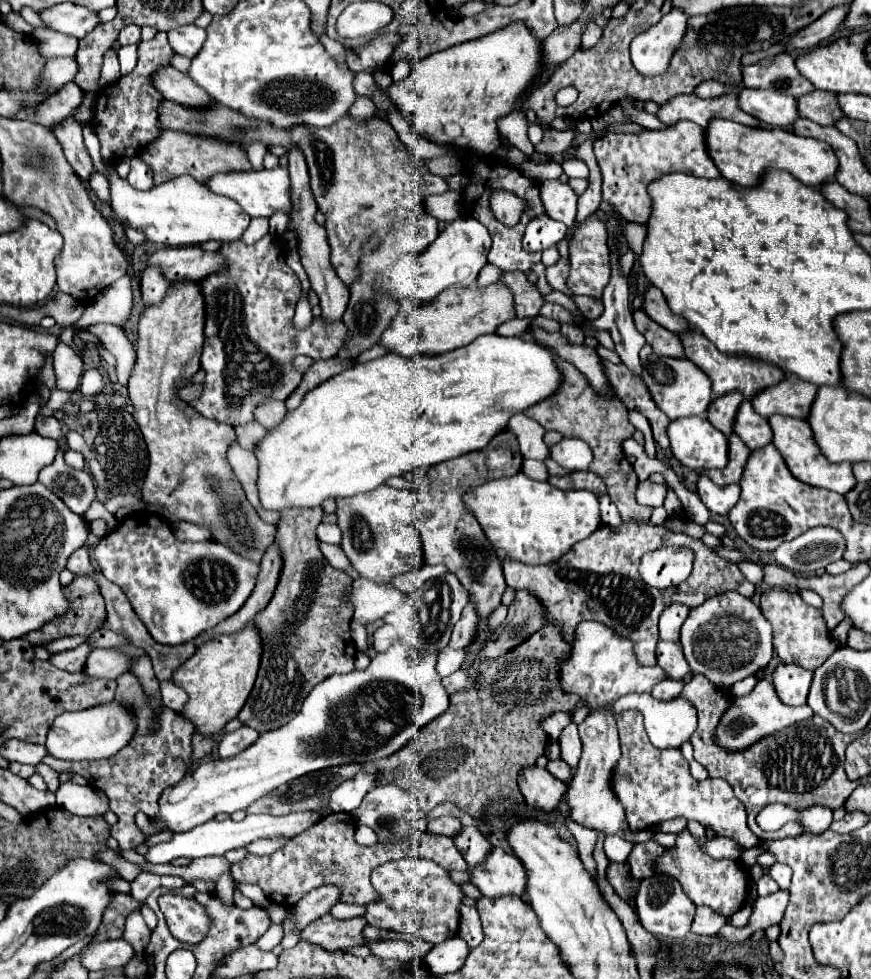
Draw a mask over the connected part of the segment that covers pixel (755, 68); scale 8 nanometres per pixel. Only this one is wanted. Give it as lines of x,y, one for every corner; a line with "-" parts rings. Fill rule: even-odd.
776,55
768,63
754,63
742,69
744,85
752,89
770,89
780,91
784,95
790,95
794,99
808,95
814,91
812,83
804,79
794,63
792,55

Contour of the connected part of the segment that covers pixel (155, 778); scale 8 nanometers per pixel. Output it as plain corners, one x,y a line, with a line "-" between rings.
124,673
118,679
116,699
120,699
122,703
130,703
138,709
136,711
138,731
124,749
120,749
116,755
108,759
98,759
98,761
60,761
52,755
46,755
42,761
58,773
72,771
86,777
92,787
96,789
100,787
110,801
110,809
118,815
118,823
112,827
112,837
116,837
116,841
120,843
120,849
136,849
140,843
144,843
144,833
136,827
134,817
138,811
142,811
150,819
156,819
156,803
164,787
172,787
172,783
179,782
185,776
192,756
191,740
194,727
182,715
176,715
172,709
164,707
158,721
160,729
150,731
148,727
152,727
154,723
152,721
154,713
140,681
132,673

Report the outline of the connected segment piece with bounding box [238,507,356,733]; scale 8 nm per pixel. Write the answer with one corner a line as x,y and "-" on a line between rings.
288,507
280,511
276,543
284,557
284,571
272,601
254,619
262,633
264,655
256,685
238,713
242,725
258,733
282,727
294,719
314,685
334,673
350,673
354,669
356,645
350,637
352,607
346,601
352,579
334,569
318,547
316,527
322,515
322,507

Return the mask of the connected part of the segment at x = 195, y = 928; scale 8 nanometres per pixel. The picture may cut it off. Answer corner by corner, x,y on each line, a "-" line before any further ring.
164,893
158,899
170,933
184,943
200,943
206,935
210,919
196,899
186,899
176,893

